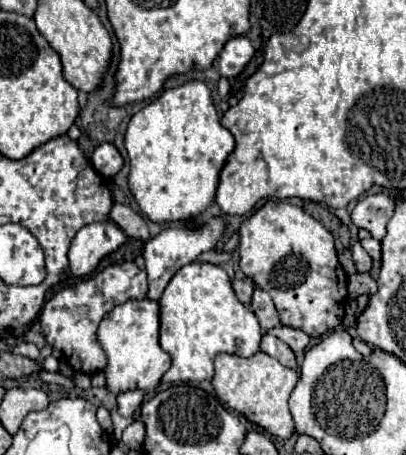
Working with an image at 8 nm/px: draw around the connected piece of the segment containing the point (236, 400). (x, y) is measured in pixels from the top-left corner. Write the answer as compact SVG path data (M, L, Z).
M257 351L253 357L239 357L221 353L215 357L215 375L213 387L221 401L225 401L231 409L245 415L251 423L263 427L271 435L279 439L289 439L295 433L295 423L287 405L289 391L297 383L297 371L283 367L277 359Z

